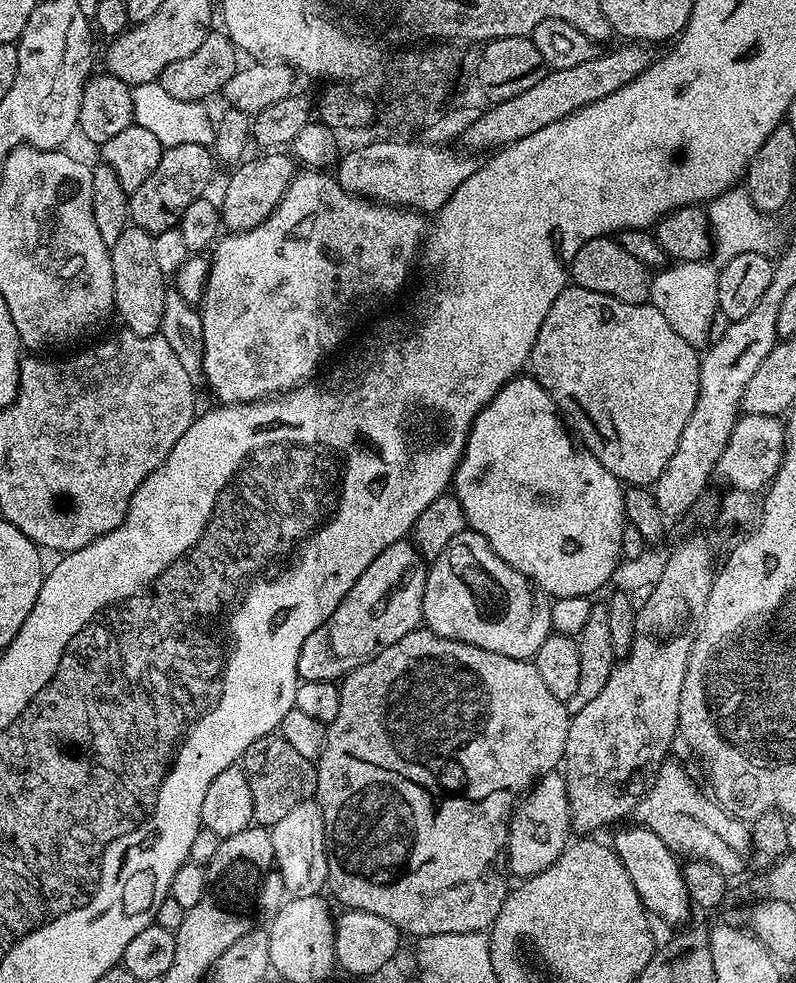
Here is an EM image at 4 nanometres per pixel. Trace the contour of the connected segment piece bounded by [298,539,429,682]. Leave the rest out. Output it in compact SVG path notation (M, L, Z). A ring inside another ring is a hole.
M407 539L386 546L386 550L362 570L362 578L350 586L350 594L338 602L334 614L302 642L302 654L298 658L301 681L339 681L358 666L370 662L370 658L386 650L386 646L398 642L398 638L406 638L406 634L421 627L422 594L426 590L428 569L415 544Z

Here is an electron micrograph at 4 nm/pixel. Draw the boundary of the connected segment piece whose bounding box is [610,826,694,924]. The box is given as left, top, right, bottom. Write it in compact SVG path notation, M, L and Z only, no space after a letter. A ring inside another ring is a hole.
M639 826L631 827L622 829L610 840L616 857L622 866L626 866L626 874L630 874L630 882L634 882L634 890L638 890L638 898L644 903L645 909L655 919L657 916L668 924L682 923L687 918L688 911L693 911L694 905L688 899L681 861L675 852L669 850L666 842L658 838L658 834Z

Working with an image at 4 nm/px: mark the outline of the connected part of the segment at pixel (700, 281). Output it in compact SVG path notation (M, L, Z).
M708 260L676 262L652 276L650 302L666 317L671 328L697 350L707 349L709 345L710 322L717 310L719 277L717 265Z

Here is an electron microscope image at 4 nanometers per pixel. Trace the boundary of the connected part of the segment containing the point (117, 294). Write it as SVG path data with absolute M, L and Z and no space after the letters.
M130 226L122 230L118 242L110 246L112 253L112 269L114 270L114 312L125 329L139 336L154 336L160 331L162 322L162 306L166 291L166 278L162 270L158 270L158 262L154 259L153 233Z

